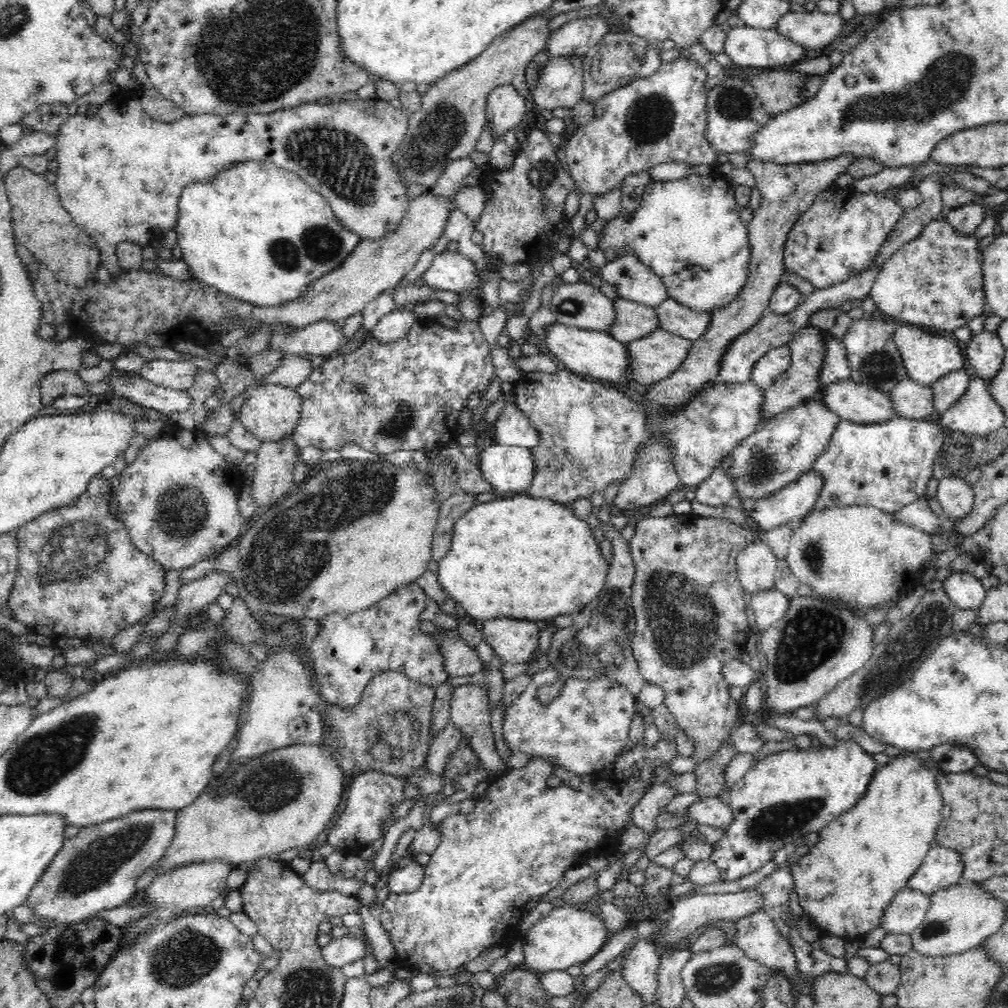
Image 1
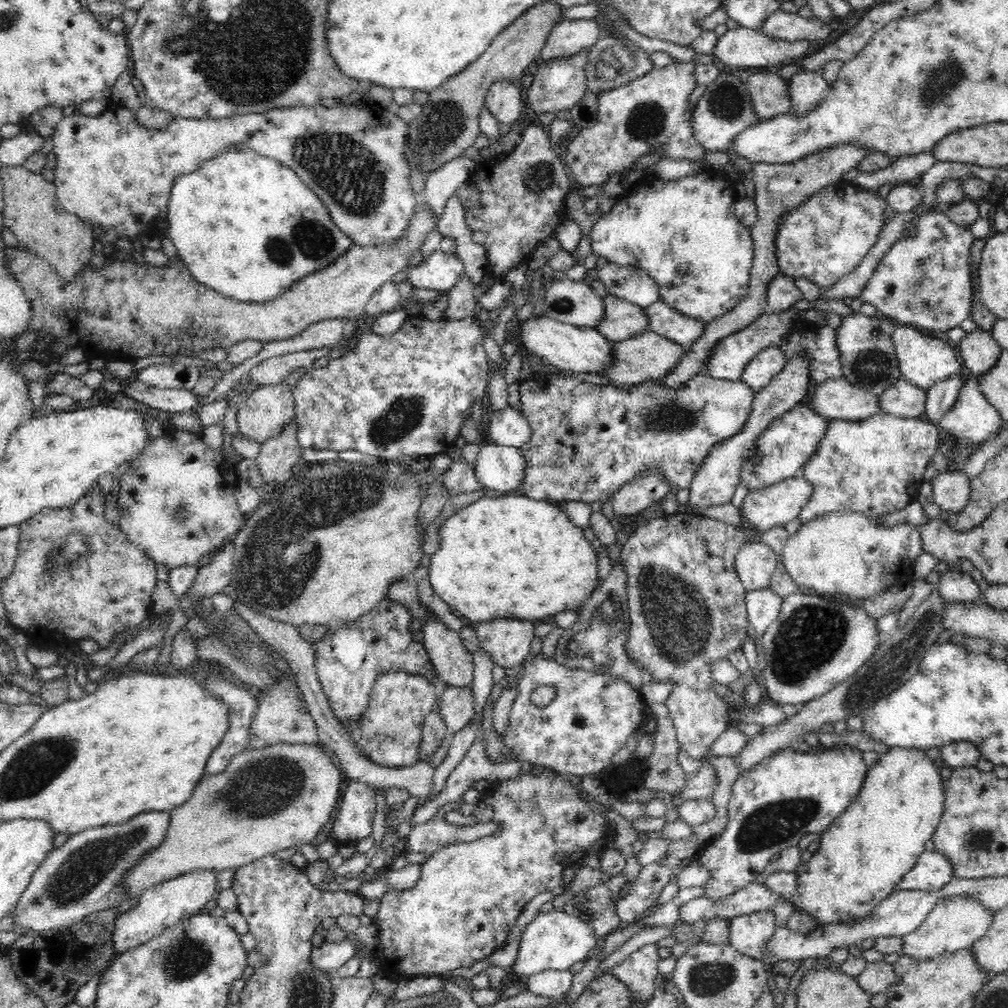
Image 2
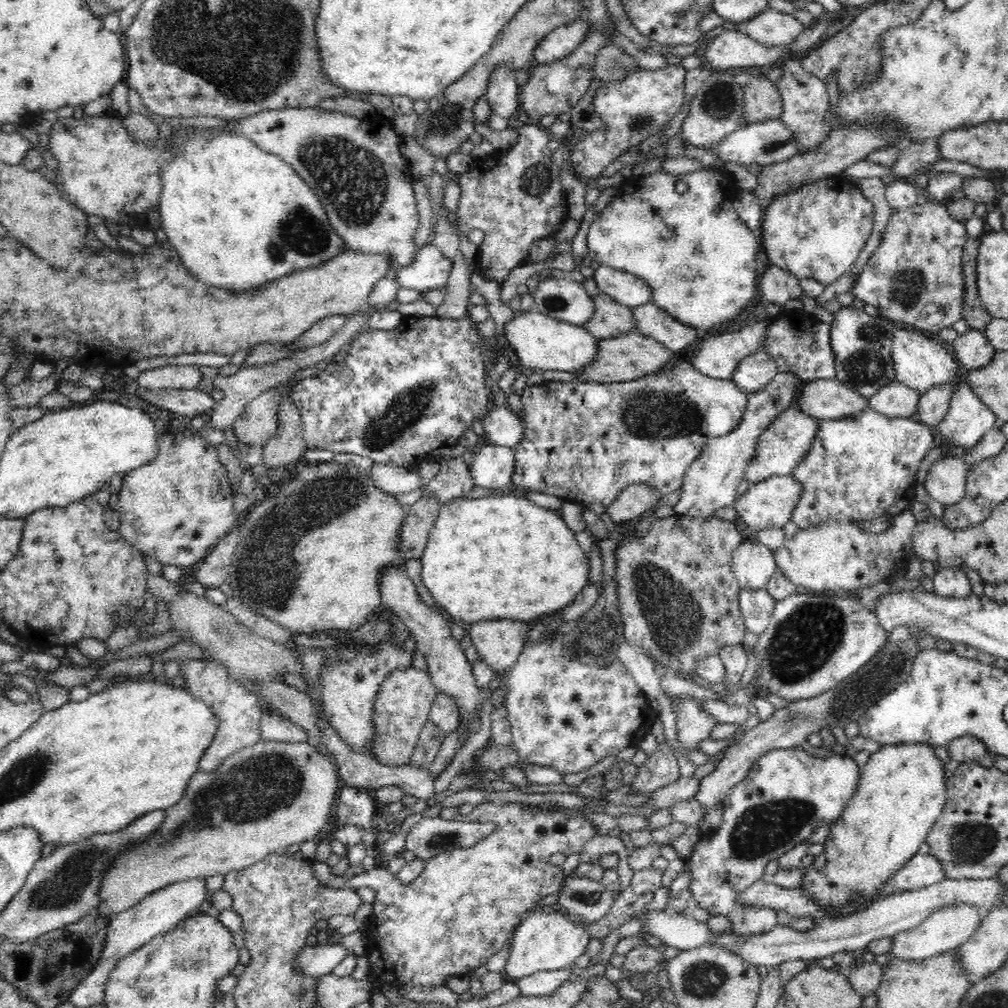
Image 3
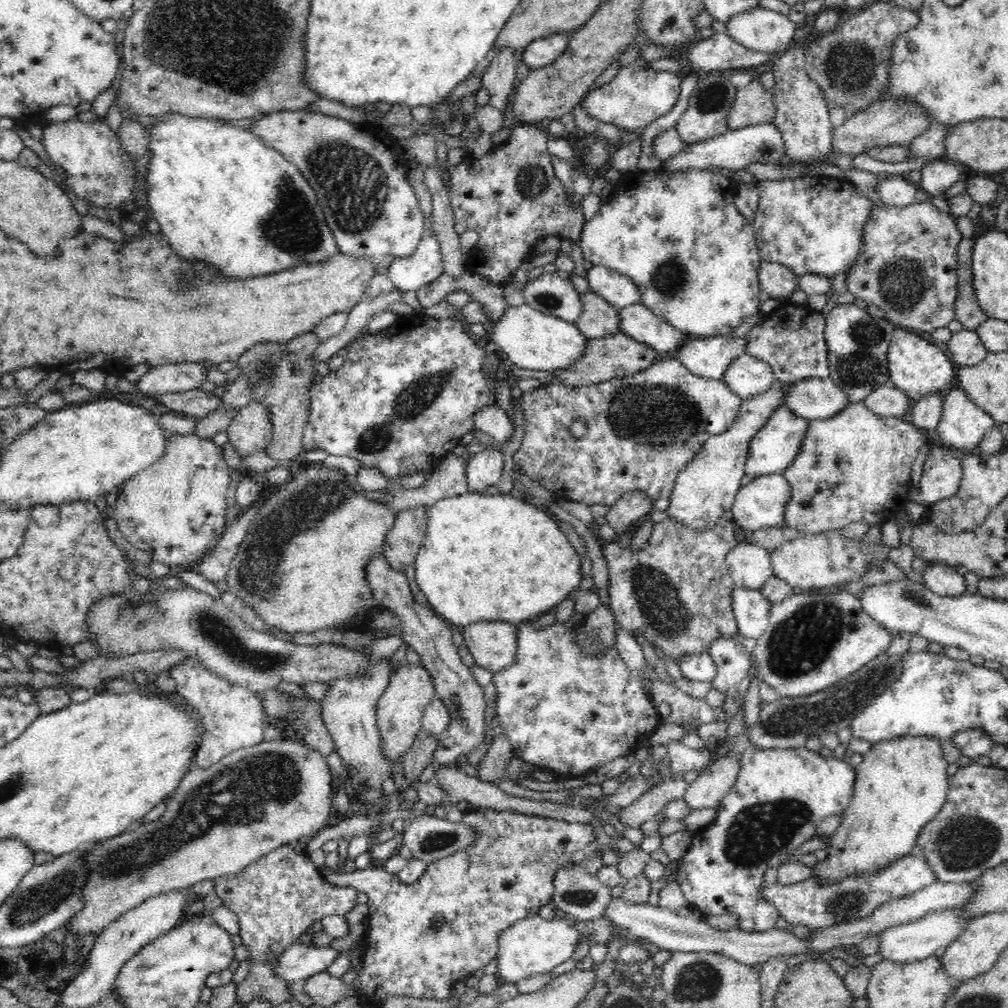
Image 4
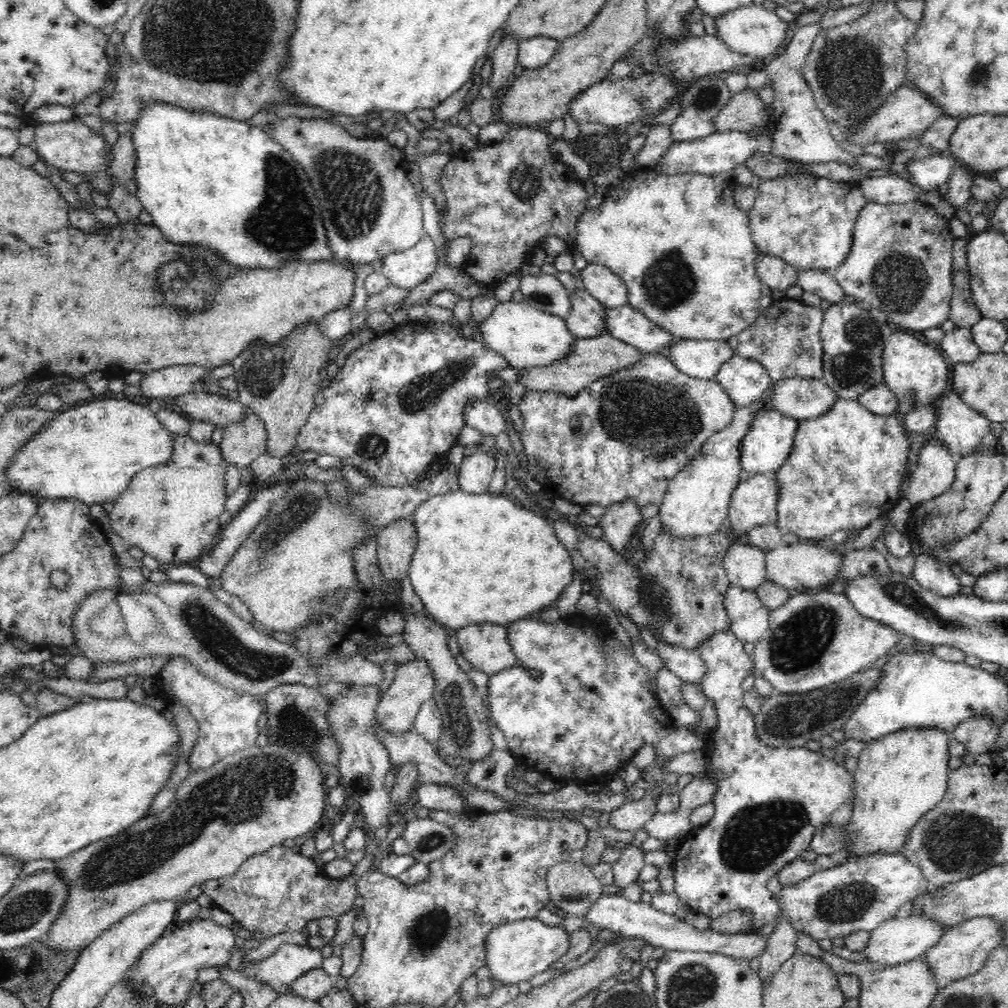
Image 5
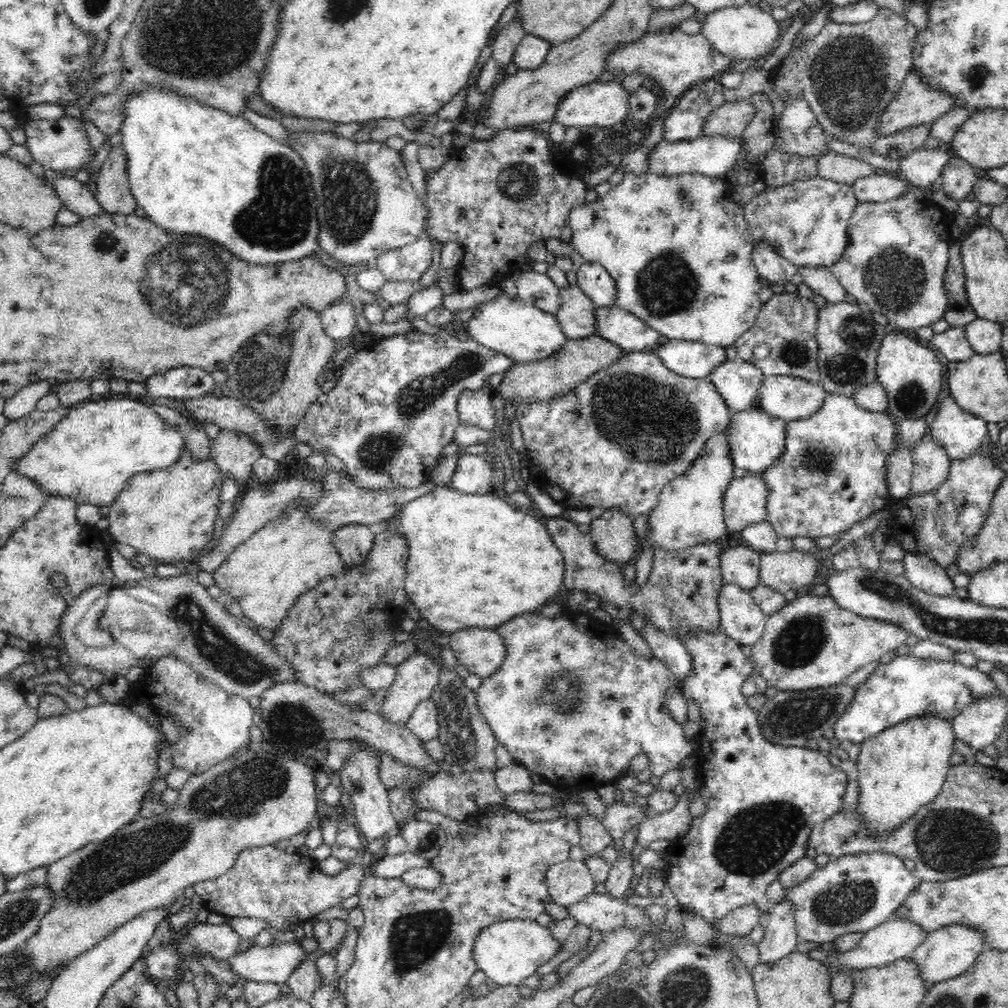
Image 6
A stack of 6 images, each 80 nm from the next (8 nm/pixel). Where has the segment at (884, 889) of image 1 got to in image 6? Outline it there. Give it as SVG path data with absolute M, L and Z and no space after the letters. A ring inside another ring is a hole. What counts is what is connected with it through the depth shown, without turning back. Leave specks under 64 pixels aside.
M926 714L926 718L908 718L904 722L898 722L896 726L886 727L886 730L868 737L861 743L861 751L857 758L859 784L857 808L864 815L866 829L872 835L877 837L889 833L895 826L913 817L921 806L927 805L937 797L951 767L950 756L956 739L953 720Z

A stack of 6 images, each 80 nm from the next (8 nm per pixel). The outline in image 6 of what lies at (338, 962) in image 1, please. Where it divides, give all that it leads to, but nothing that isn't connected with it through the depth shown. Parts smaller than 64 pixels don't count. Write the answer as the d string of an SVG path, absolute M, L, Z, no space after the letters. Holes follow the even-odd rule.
M279 943L266 947L252 945L243 952L230 955L227 961L241 978L283 984L307 955L299 943Z

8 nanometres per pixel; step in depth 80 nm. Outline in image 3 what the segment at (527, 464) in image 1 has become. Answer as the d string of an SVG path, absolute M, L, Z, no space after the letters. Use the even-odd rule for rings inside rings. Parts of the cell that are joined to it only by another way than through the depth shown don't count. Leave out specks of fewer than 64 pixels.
M481 442L469 465L474 486L507 488L515 469L514 449Z

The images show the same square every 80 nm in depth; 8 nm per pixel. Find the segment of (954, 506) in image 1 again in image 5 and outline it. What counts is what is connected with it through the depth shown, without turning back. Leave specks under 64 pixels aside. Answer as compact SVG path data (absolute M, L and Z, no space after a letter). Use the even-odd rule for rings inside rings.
M942 444L922 446L906 498L916 506L945 493L954 482L956 465L957 457Z

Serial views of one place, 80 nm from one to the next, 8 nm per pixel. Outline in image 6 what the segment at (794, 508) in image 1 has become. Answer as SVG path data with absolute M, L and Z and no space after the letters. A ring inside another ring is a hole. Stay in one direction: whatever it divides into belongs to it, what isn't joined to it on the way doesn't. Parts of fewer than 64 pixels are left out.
M756 474L731 478L723 494L727 532L740 532L749 524L766 520L767 484Z

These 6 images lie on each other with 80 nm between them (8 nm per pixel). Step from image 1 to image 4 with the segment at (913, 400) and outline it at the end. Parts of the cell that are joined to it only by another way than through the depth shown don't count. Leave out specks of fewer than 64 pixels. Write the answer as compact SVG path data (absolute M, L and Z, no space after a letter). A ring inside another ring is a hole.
M892 384L875 388L863 403L874 413L882 417L902 417L914 402L909 396Z

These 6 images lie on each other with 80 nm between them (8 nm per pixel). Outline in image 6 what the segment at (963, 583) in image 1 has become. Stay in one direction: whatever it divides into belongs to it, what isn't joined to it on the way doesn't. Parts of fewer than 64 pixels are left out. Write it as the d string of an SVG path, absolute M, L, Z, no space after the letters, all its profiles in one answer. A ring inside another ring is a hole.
M906 553L903 576L914 588L935 596L951 596L956 587L952 576L925 554Z

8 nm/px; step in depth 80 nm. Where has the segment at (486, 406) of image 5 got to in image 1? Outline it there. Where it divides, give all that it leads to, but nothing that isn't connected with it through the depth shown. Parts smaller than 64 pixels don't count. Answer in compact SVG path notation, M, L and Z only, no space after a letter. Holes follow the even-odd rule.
M514 402L507 403L493 425L498 444L531 449L539 443L536 427Z

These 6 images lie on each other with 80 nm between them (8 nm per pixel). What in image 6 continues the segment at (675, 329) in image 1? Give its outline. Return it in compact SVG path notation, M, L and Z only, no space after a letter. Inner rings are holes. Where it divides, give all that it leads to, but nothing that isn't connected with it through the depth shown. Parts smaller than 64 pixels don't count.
M615 306L594 309L594 318L596 333L622 350L655 350L665 340L643 320Z

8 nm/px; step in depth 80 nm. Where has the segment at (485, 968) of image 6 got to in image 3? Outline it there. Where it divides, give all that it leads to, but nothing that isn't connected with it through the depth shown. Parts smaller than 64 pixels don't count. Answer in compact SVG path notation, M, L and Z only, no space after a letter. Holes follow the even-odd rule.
M537 906L512 932L510 956L503 968L508 978L524 978L535 972L568 969L584 952L591 939L585 924L577 924L566 918L565 912L554 910L544 913Z

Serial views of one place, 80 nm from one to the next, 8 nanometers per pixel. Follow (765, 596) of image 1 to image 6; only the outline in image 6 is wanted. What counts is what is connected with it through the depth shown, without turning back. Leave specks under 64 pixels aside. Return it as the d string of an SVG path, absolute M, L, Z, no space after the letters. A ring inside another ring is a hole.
M724 584L718 593L720 625L718 630L732 638L738 645L751 647L764 635L766 617L754 602L750 590Z

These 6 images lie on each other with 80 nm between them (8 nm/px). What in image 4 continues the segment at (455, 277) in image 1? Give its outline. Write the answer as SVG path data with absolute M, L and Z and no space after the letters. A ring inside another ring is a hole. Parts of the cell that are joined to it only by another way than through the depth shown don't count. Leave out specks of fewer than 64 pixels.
M430 236L424 237L411 255L395 257L387 275L397 289L406 292L430 284L444 272L439 242Z

